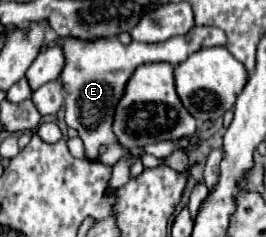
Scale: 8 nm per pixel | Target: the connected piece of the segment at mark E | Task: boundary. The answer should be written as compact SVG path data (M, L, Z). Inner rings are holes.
M194 26L188 34L170 38L160 44L142 44L134 40L130 44L122 44L118 38L96 38L96 42L88 42L74 36L64 36L46 42L44 48L60 46L64 52L64 68L60 72L60 82L66 92L66 124L74 128L82 138L88 158L98 158L98 148L106 146L110 150L110 164L116 164L122 156L122 146L120 142L116 142L116 134L112 134L112 114L116 110L116 102L120 102L120 94L124 94L124 86L128 84L132 70L150 62L168 62L176 66L202 48L224 44L226 34L220 28Z

